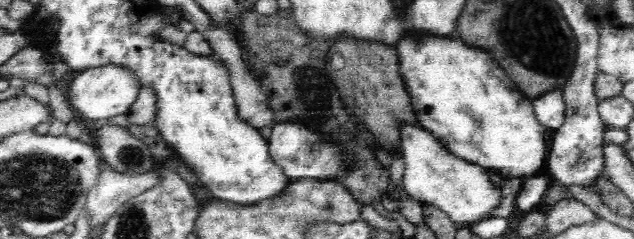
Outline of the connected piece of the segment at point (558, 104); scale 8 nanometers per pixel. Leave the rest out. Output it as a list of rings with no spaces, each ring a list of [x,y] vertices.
[[[555,88],[541,94],[532,101],[532,107],[537,120],[547,129],[557,131],[557,128],[563,124],[565,101],[561,89]]]

